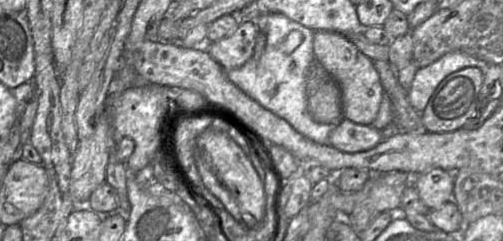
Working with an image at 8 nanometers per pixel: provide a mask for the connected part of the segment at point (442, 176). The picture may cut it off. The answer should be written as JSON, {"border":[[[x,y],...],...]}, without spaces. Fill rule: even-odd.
{"border":[[[433,168],[422,174],[407,174],[409,185],[414,185],[419,197],[430,210],[438,209],[453,199],[454,176],[452,173],[441,168]]]}

